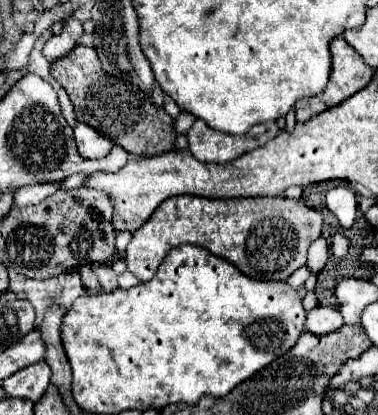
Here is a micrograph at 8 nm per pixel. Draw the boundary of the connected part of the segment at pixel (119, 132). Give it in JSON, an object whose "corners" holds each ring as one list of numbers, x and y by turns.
{"corners":[[76,45,70,55,64,55,50,65,52,77,68,93,78,121,88,123,112,143,124,147,134,155,160,155,174,149,172,117,164,109,158,109,150,97,142,95,138,87,108,75,96,57,96,51,86,45]]}

